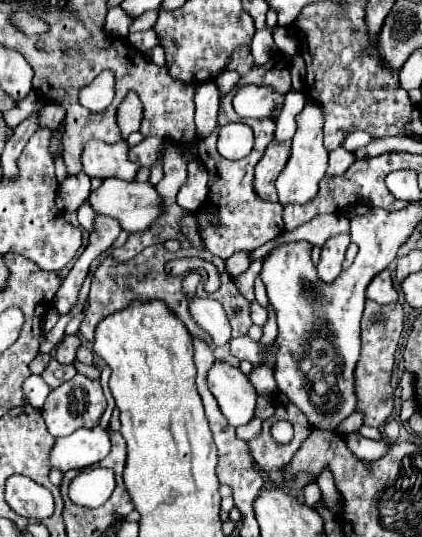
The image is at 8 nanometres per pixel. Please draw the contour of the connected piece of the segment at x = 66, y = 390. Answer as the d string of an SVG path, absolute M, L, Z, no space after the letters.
M77 373L71 381L63 383L61 387L57 387L57 389L53 389L49 393L49 397L47 397L41 413L43 413L43 419L45 419L47 427L49 427L49 433L55 439L59 439L59 437L71 435L73 431L77 431L81 427L91 429L91 427L99 425L99 419L101 419L101 415L105 411L105 405L107 403L105 403L105 397L103 397L99 381L91 381L85 375Z

